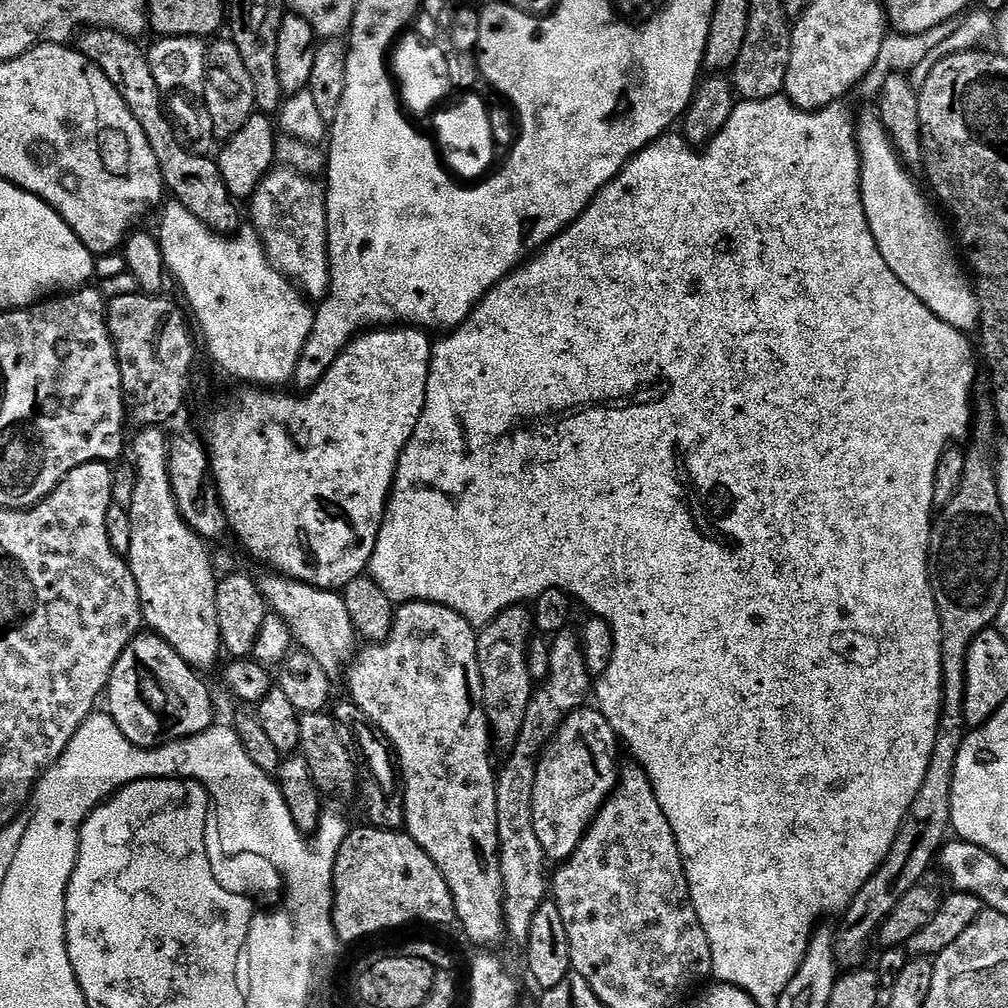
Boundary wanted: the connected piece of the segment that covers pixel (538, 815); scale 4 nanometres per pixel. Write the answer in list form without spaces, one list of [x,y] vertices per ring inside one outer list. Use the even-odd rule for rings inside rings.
[[[577,710],[565,719],[554,739],[543,749],[534,778],[530,805],[530,832],[536,835],[540,848],[555,862],[563,862],[580,845],[592,819],[618,783],[616,760],[612,748],[604,741],[608,720],[598,710]]]

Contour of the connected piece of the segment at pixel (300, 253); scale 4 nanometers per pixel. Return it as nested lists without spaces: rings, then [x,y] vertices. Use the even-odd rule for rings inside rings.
[[[287,166],[267,173],[252,191],[252,224],[255,235],[264,245],[268,262],[282,273],[301,293],[313,296],[316,302],[324,299],[330,286],[328,265],[328,219],[324,209],[324,192],[311,175]]]

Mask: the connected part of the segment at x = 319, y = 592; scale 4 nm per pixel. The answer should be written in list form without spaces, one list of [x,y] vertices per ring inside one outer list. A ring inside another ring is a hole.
[[[272,576],[259,577],[258,580],[259,595],[270,609],[271,615],[276,616],[288,627],[293,641],[303,651],[309,652],[314,662],[322,666],[322,670],[336,674],[340,663],[342,668],[358,644],[356,629],[350,622],[350,616],[346,614],[343,597],[337,591],[316,588],[313,584],[302,583],[301,580]]]

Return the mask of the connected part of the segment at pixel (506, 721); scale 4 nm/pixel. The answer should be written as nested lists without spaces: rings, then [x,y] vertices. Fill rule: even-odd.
[[[517,606],[498,613],[490,623],[479,629],[476,638],[474,672],[475,675],[476,672],[480,675],[478,704],[488,711],[488,720],[492,723],[490,736],[495,747],[497,744],[498,747],[504,748],[503,750],[510,750],[516,745],[516,739],[520,736],[524,707],[534,684],[529,676],[526,659],[533,632],[531,611],[527,607]]]

